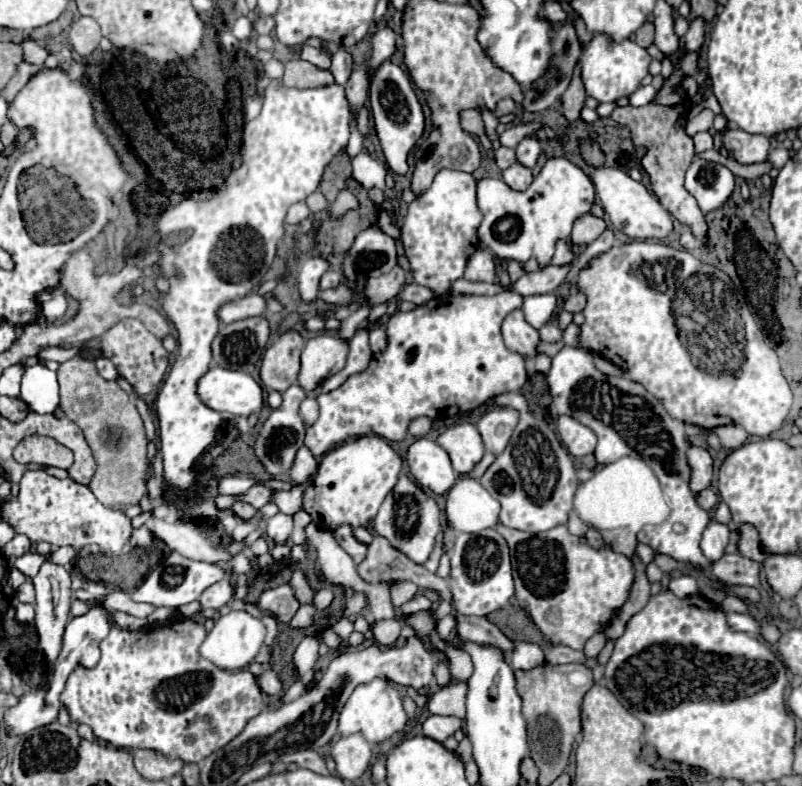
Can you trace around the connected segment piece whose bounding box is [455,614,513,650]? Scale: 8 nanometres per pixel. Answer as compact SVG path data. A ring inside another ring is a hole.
M455 616L457 620L457 634L465 640L495 646L499 650L513 650L513 642L487 618L479 616Z

